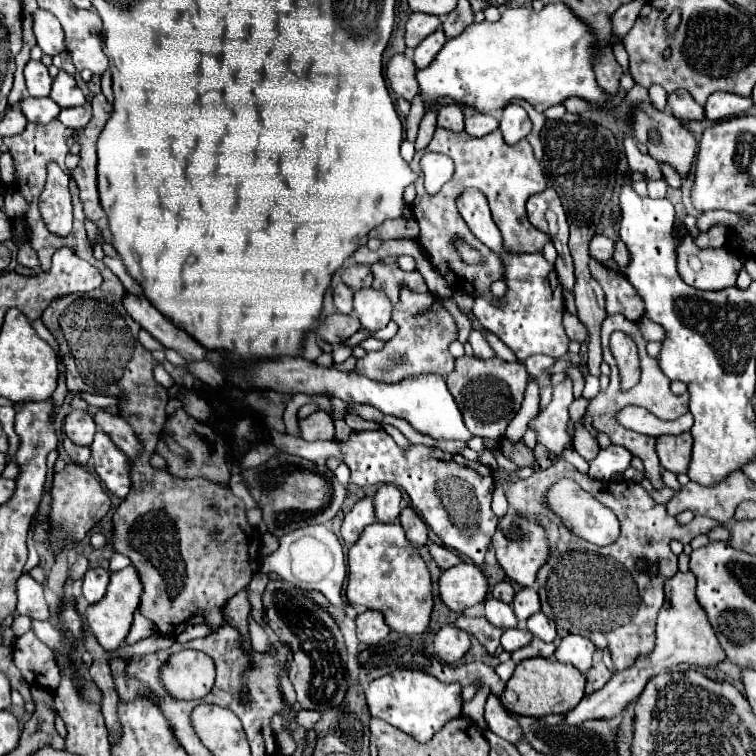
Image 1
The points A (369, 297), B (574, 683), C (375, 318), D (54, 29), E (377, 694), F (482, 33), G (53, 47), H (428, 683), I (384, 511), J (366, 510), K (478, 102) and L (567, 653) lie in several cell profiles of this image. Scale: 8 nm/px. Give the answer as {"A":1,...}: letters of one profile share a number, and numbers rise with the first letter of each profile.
{"A":1,"B":2,"C":1,"D":3,"E":4,"F":5,"G":3,"H":4,"I":6,"J":7,"K":5,"L":8}

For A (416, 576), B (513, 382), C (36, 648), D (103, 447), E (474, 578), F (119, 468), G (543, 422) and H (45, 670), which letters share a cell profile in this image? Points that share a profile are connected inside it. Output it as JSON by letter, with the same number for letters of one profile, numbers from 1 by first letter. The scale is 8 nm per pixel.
{"A":1,"B":2,"C":3,"D":4,"E":5,"F":4,"G":6,"H":3}

